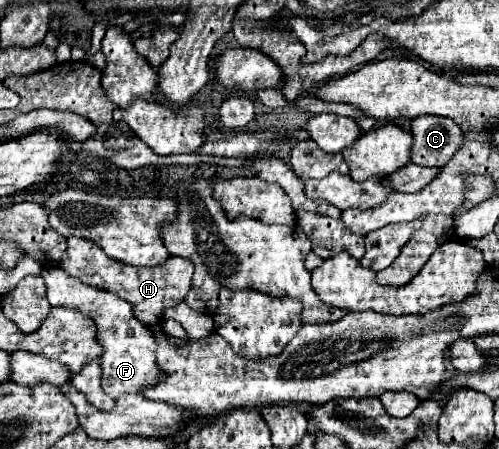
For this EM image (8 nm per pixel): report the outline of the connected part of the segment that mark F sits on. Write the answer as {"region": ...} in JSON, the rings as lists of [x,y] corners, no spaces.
{"region":[[[46,266],[42,270],[42,278],[46,280],[48,302],[52,306],[76,308],[76,310],[82,310],[84,316],[94,320],[96,340],[104,348],[104,354],[100,358],[102,390],[108,396],[118,398],[122,394],[142,394],[148,386],[152,386],[164,378],[162,372],[158,372],[158,366],[154,360],[158,340],[154,338],[154,334],[150,332],[150,328],[146,324],[142,324],[140,320],[136,320],[132,316],[132,308],[130,308],[130,304],[126,304],[126,300],[122,300],[120,296],[114,296],[112,292],[106,292],[102,288],[86,286],[80,278],[68,276],[58,266]]]}

